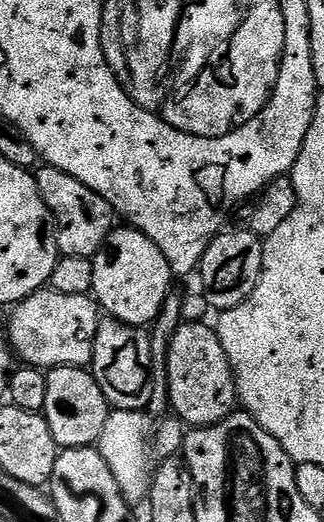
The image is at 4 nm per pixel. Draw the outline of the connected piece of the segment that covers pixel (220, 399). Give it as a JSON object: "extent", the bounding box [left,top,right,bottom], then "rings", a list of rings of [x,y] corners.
{"extent":[167,322,237,428],"rings":[[[184,322],[173,334],[167,354],[167,385],[169,386],[170,407],[175,408],[174,415],[184,425],[204,428],[206,424],[216,424],[232,415],[237,408],[235,394],[235,375],[229,366],[229,358],[225,358],[225,350],[221,350],[221,342],[214,327],[203,324]]]}

